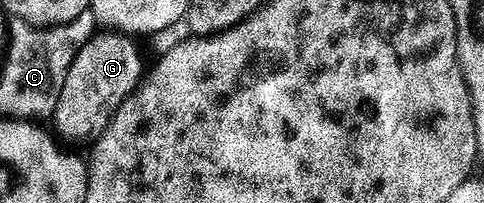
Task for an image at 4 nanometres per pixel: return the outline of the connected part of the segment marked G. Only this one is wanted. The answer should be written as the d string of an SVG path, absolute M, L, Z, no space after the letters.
M104 29L88 38L86 45L78 49L78 57L74 57L66 81L62 81L62 93L54 112L54 131L61 140L73 139L76 143L87 144L97 139L108 127L114 113L140 87L146 67L144 69L140 60L136 43L133 36Z

